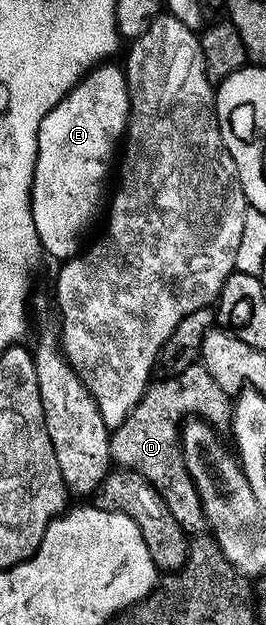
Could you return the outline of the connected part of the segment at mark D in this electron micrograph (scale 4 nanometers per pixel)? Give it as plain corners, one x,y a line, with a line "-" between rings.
196,363
192,367
184,367
184,371
163,376
161,379
163,381
155,380
147,385
146,393
138,401
138,406
123,419
120,427
112,430
110,460
115,466
131,469
144,475
144,479
148,479
148,483
152,483
155,491
162,496
164,503
168,503
168,511
172,511
172,515
176,515
176,523
180,523
182,530
187,535
197,535
207,528
206,516
202,510
194,481
188,475
186,464
182,458
180,422
193,415
195,418
209,421
215,427
229,426
232,421
232,397
231,394
222,390
220,383
216,383
216,379
212,379
212,375
208,375
208,371
201,363

